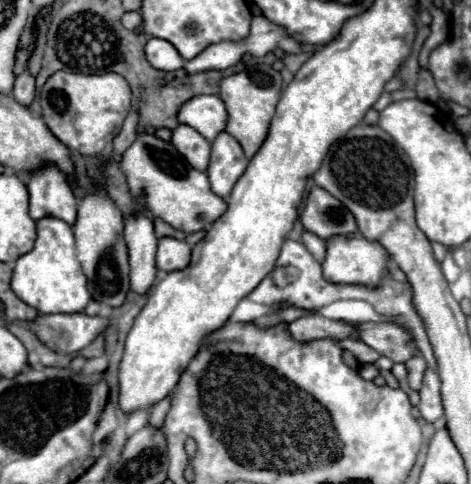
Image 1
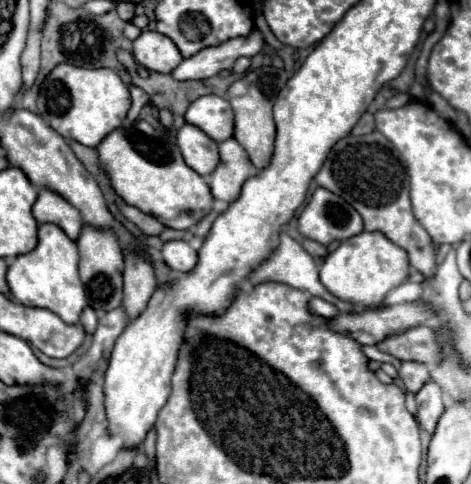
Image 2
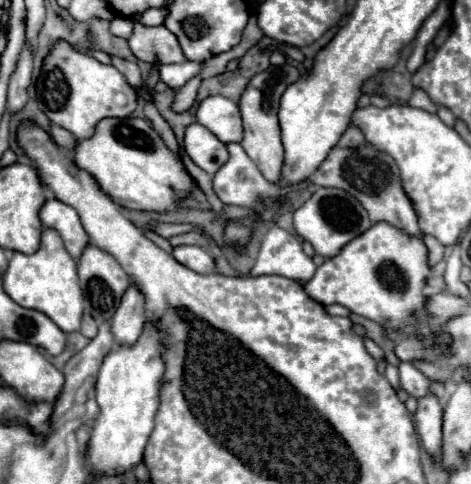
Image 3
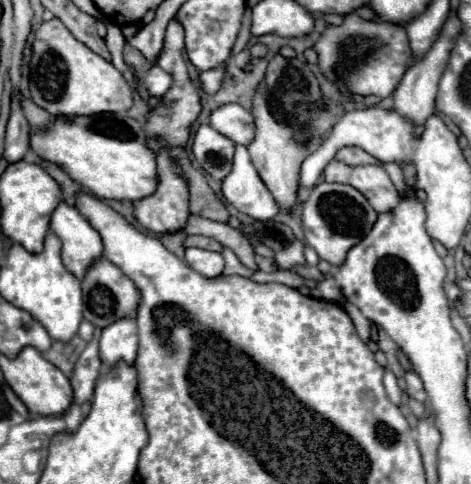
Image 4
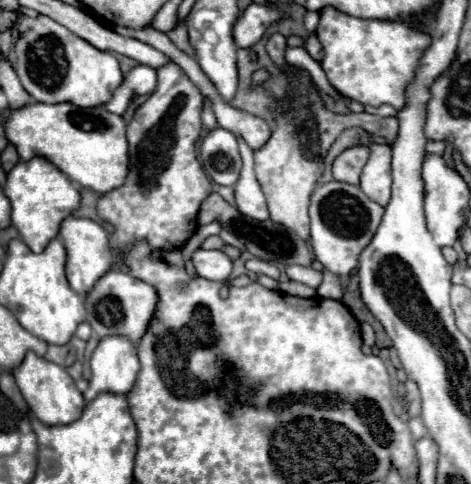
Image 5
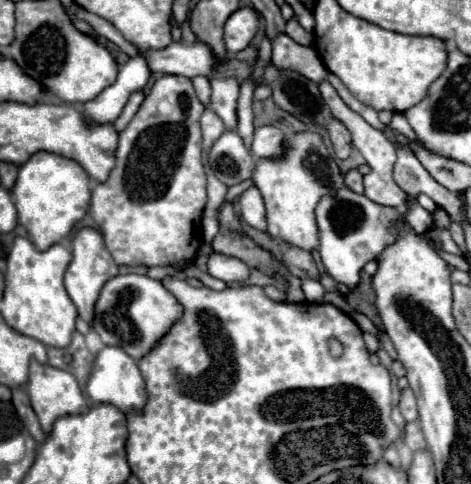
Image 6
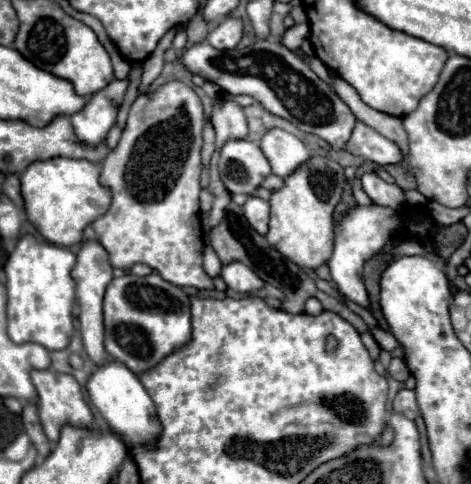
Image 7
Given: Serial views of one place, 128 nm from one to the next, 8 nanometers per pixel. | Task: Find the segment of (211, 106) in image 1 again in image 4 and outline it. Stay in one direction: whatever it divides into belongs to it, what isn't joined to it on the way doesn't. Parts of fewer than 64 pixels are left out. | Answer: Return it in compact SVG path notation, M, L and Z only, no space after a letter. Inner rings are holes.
M226 104L212 112L210 126L228 136L234 144L248 146L254 140L254 118L240 104Z

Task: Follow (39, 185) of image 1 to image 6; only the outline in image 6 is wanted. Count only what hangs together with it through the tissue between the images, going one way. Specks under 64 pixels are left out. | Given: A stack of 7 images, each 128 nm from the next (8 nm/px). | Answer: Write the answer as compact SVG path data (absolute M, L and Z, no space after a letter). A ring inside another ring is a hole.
M82 228L78 230L78 234L72 240L72 262L66 270L66 290L72 298L72 302L78 308L78 314L82 320L88 322L88 326L92 328L94 322L94 304L98 300L98 294L102 290L102 286L114 278L118 274L118 266L112 260L110 252L104 248L104 240L100 236L100 232L96 232L94 228Z

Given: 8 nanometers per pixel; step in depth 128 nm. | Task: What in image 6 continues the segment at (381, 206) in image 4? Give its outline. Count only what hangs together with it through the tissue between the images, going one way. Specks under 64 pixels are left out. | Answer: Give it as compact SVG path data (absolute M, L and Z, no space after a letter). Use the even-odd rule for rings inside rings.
M328 80L320 82L320 92L324 96L324 102L332 108L332 114L346 124L346 128L352 132L352 144L358 148L358 152L366 158L366 164L370 166L370 172L364 176L364 192L366 198L370 198L376 204L384 204L384 206L404 206L404 202L408 202L408 194L402 188L396 188L396 182L392 180L392 168L396 162L396 148L394 144L386 138L386 134L382 130L372 128L360 114L356 114L354 110L350 110L342 98L338 96L338 92L332 88L332 84Z

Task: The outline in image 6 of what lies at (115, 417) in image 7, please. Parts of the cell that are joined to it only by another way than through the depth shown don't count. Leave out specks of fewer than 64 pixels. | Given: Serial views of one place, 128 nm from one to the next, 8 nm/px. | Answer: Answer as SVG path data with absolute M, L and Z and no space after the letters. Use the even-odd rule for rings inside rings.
M106 346L98 352L90 380L86 384L86 392L96 404L112 404L124 414L132 410L142 410L148 400L144 378L140 376L136 360L132 360L126 352L120 352L120 348L112 348L112 346Z

